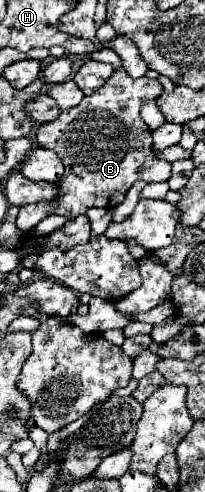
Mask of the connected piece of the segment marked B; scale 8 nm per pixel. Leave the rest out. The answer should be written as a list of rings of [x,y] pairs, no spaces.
[[[119,68],[99,90],[95,90],[91,96],[85,96],[81,104],[63,110],[55,122],[41,124],[37,130],[39,146],[55,150],[65,164],[65,174],[59,182],[61,200],[21,206],[17,218],[19,230],[27,232],[29,228],[33,228],[33,224],[39,224],[49,214],[75,218],[79,214],[85,214],[93,206],[113,210],[123,202],[133,182],[169,180],[171,164],[155,156],[151,148],[151,130],[139,114],[143,102],[151,102],[161,94],[163,86],[159,84],[159,80],[151,80],[145,76],[133,80],[123,68]]]

